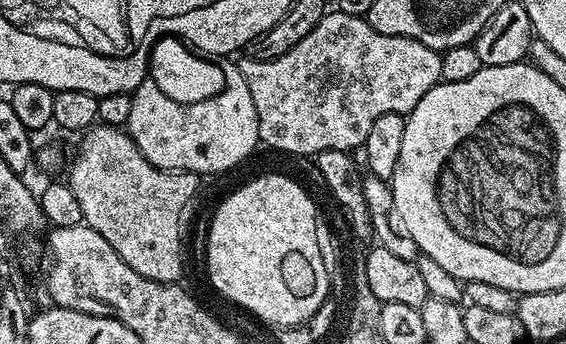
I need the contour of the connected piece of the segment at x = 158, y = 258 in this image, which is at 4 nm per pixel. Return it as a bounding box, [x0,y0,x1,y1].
[67,123,201,285]

